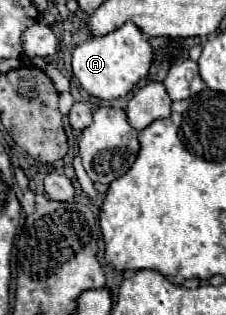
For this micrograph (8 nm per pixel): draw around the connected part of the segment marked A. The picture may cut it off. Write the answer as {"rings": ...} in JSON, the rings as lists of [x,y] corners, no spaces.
{"rings":[[[124,23],[120,29],[108,35],[90,37],[84,43],[80,43],[72,53],[74,77],[90,95],[106,101],[126,97],[138,85],[138,81],[148,75],[150,65],[152,47],[146,35],[134,23]]]}

